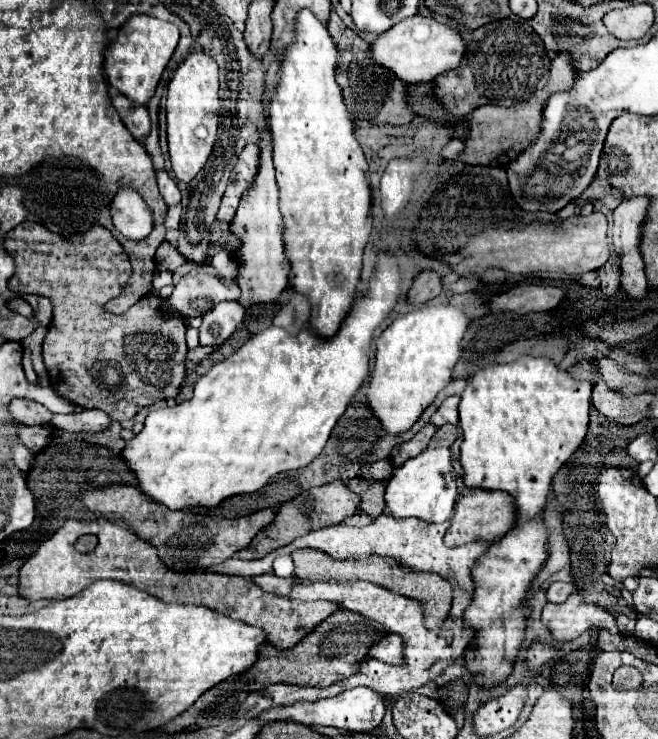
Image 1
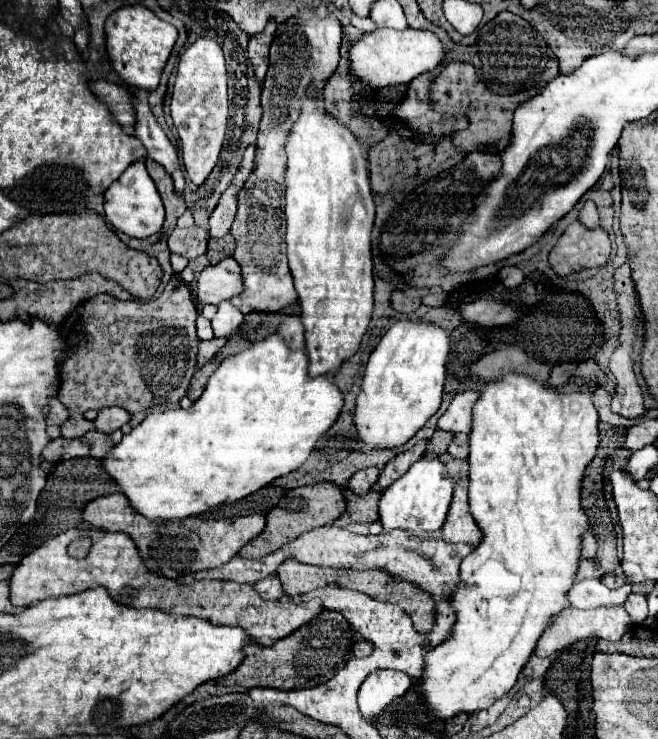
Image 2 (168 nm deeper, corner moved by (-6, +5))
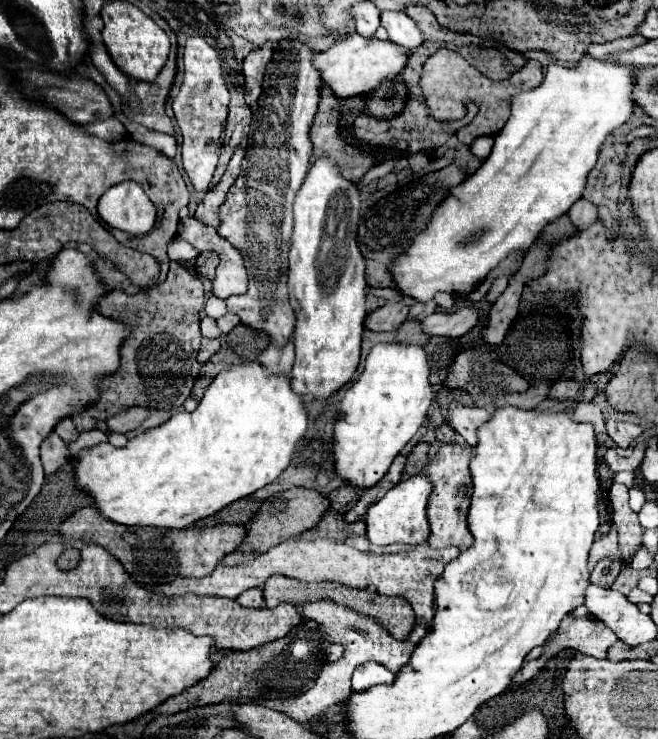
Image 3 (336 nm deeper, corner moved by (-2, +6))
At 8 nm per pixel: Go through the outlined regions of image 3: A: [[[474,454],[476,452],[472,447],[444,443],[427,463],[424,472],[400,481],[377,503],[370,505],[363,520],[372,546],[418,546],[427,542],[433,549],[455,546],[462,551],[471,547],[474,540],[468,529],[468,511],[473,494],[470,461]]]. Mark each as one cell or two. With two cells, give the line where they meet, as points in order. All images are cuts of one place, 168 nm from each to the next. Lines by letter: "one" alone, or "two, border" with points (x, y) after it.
A: two, border (424, 472), (431, 485), (426, 503), (429, 528), (426, 541)

